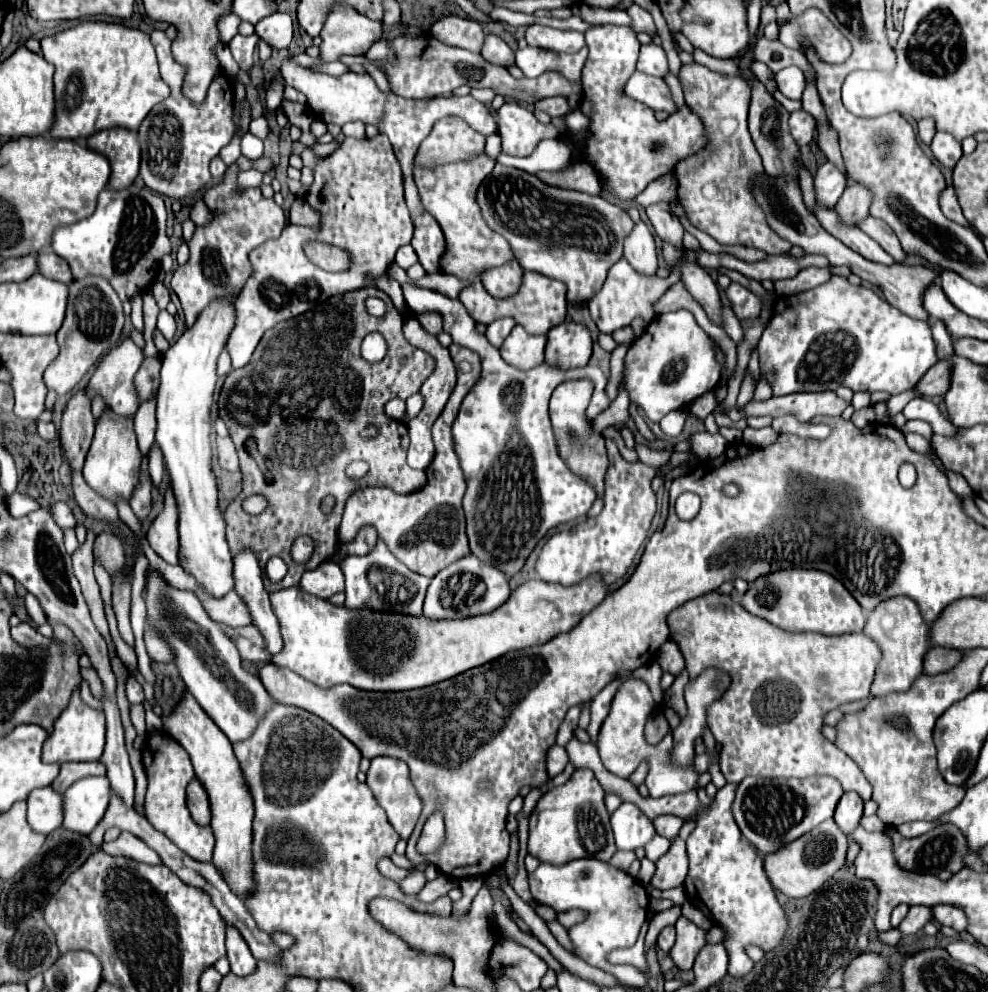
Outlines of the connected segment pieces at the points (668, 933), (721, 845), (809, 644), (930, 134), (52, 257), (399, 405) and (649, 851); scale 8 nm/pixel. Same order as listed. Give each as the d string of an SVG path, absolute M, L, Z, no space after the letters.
M668 926L660 932L658 936L658 948L662 948L664 952L670 952L672 946L674 946L674 940L676 940L676 932L674 932L674 926Z
M726 784L718 790L712 808L698 814L696 828L686 840L690 870L684 890L688 902L698 906L698 910L702 910L712 924L726 932L724 946L730 958L728 974L744 976L754 966L754 962L746 956L744 946L756 944L764 952L774 950L774 946L778 946L784 938L788 920L776 900L770 880L766 878L762 856L742 838L742 832L734 822L732 804L736 788L738 784Z
M706 594L706 596L700 596L700 598L694 598L690 602L686 602L682 608L678 610L672 610L670 616L668 616L668 626L670 626L670 640L674 640L684 658L686 658L686 668L690 672L690 678L698 676L706 666L716 666L716 668L722 668L726 672L730 672L732 676L732 686L728 688L728 692L722 696L722 700L714 702L710 708L708 708L708 724L710 724L710 730L714 734L714 738L722 744L722 750L720 750L720 770L726 778L726 782L742 782L746 776L762 776L762 778L810 778L812 774L830 774L834 776L840 786L844 790L852 790L856 792L864 802L870 800L870 794L872 794L872 786L870 782L864 778L862 770L858 768L858 764L854 764L852 758L848 758L842 750L838 750L832 742L828 742L822 734L820 734L820 728L822 728L822 718L828 710L832 708L838 708L840 704L844 702L854 702L854 700L864 700L870 696L870 686L874 682L874 674L876 674L876 666L878 662L882 660L882 650L878 648L878 644L874 640L870 640L870 636L866 636L864 632L858 632L858 634L842 634L842 636L824 636L824 634L814 634L814 632L788 632L788 630L782 630L774 624L770 624L768 620L762 620L758 616L752 616L750 612L746 612L738 602L722 602L722 596L718 594Z
M922 118L918 120L918 136L924 144L930 144L932 138L934 138L934 120L932 118Z
M46 252L38 256L38 272L44 274L46 278L52 278L64 284L72 282L72 272L70 272L68 262L54 252Z
M390 400L384 406L384 411L394 420L404 420L404 416L406 416L406 402L403 400Z
M656 836L654 842L646 844L646 856L648 856L652 862L656 862L668 848L670 848L670 840L666 840L666 838L662 838L662 836Z

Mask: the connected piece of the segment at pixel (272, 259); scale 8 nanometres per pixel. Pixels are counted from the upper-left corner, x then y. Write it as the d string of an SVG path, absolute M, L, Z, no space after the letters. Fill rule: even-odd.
M378 134L372 140L346 138L342 148L324 160L318 160L310 150L304 150L302 160L304 166L314 170L314 184L306 200L320 212L322 228L310 230L306 226L286 226L276 240L264 242L250 252L254 272L236 300L236 326L226 344L226 350L232 356L232 368L246 366L266 330L310 310L318 296L326 300L334 294L362 288L368 276L382 276L394 260L396 250L412 240L412 220L404 204L402 170L384 134ZM308 240L342 246L352 256L350 270L326 272L312 264L304 254L304 244Z

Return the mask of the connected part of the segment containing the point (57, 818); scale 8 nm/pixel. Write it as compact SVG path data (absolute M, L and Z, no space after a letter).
M38 788L28 796L28 824L32 830L50 834L62 826L62 794L54 788Z

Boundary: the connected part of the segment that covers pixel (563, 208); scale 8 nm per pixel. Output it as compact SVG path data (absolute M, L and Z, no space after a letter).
M502 164L480 184L476 202L490 230L508 240L518 264L564 282L572 304L582 304L598 292L610 266L622 258L622 242L634 228L626 210L600 196L548 186L534 174Z

